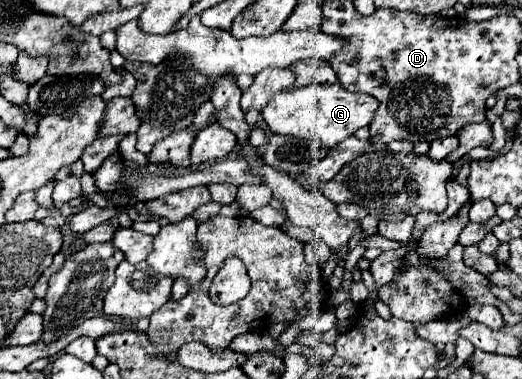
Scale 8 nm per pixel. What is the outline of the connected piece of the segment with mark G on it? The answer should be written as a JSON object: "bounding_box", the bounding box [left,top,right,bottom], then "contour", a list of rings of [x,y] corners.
{"bounding_box":[261,82,379,148],"contour":[[[339,82],[333,86],[313,84],[305,88],[289,88],[281,94],[275,94],[273,100],[265,106],[261,112],[267,126],[273,134],[285,134],[285,136],[299,136],[305,140],[321,142],[327,148],[337,146],[341,140],[353,136],[359,128],[369,126],[375,118],[375,110],[379,108],[379,102],[361,92],[349,92]]]}

